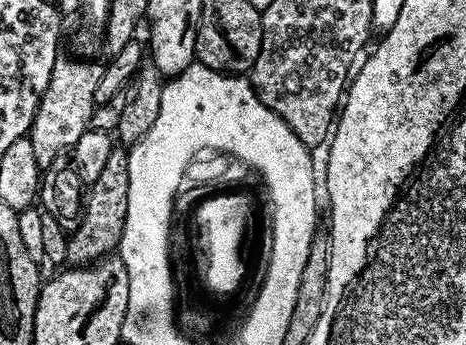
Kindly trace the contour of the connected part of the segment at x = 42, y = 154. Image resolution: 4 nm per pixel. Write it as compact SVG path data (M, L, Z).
M61 55L55 60L49 85L39 100L29 134L33 155L40 167L54 166L55 157L74 147L77 139L81 139L81 135L92 124L91 112L97 109L95 92L102 74L103 65L95 59L76 60L70 55Z

